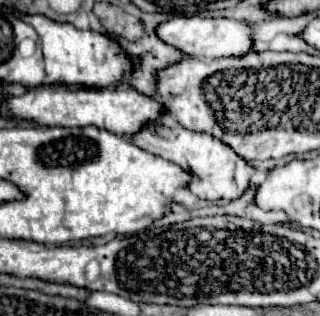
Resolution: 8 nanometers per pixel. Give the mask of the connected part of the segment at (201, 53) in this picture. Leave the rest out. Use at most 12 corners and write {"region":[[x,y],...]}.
{"region":[[173,17],[163,43],[199,59],[245,55],[251,29],[235,19]]}

